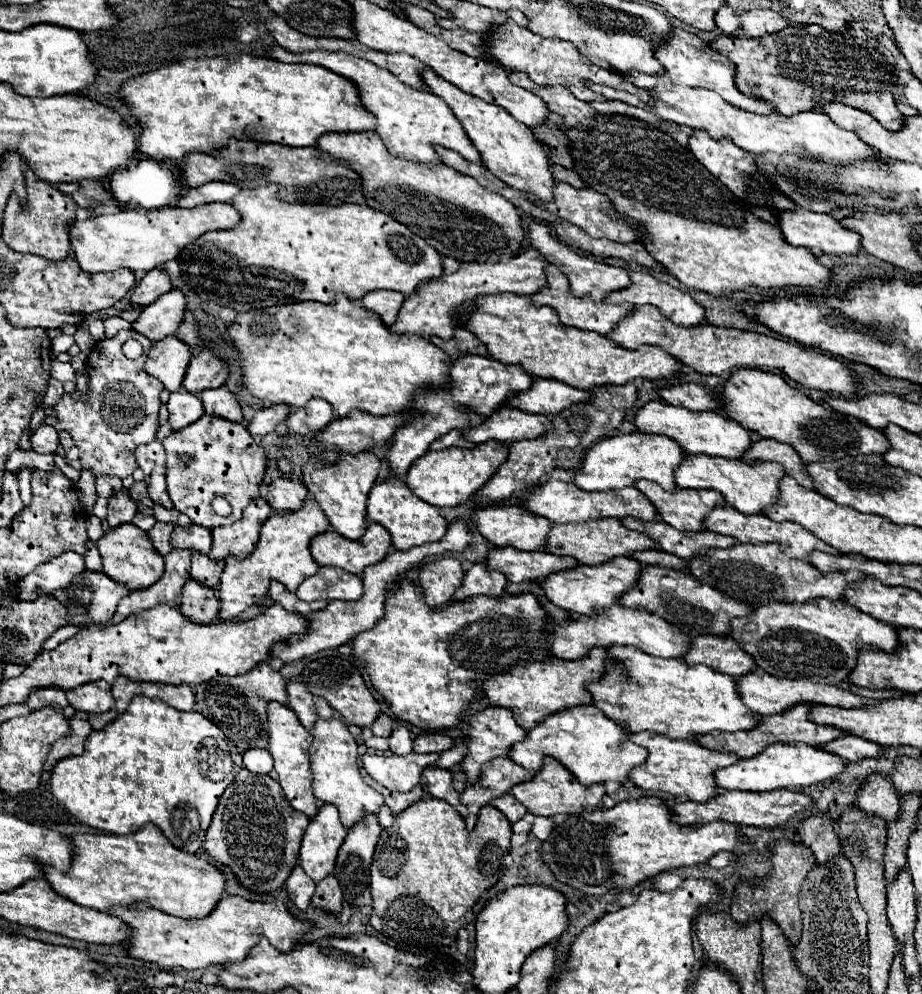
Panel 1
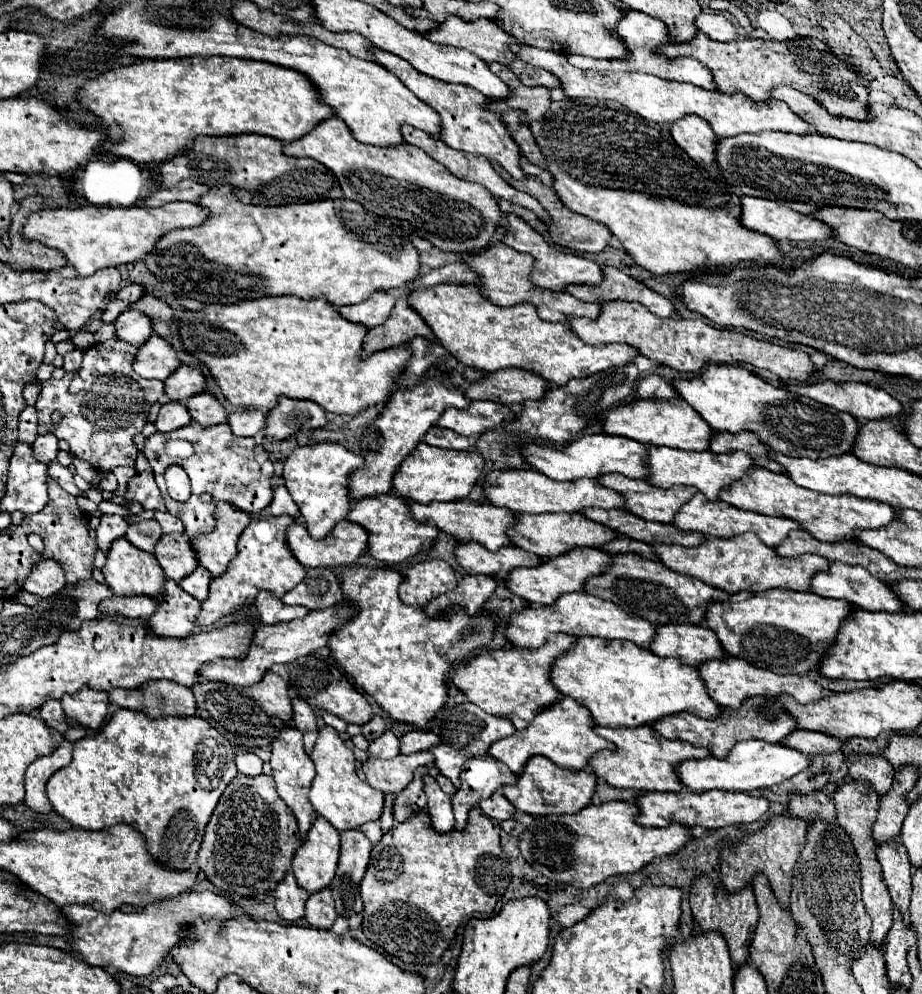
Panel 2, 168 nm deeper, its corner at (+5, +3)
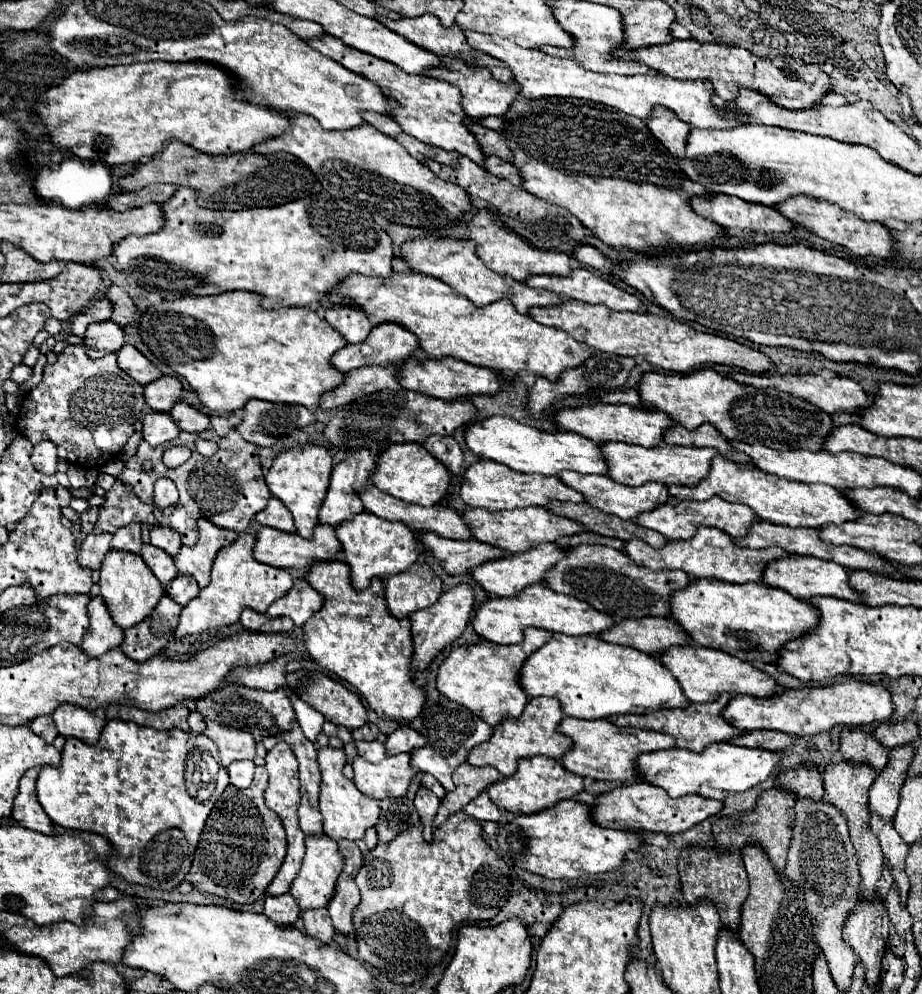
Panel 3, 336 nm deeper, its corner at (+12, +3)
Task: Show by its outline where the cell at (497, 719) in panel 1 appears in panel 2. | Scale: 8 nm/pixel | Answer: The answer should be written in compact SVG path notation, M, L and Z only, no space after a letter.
M461 703L453 707L445 705L439 711L439 733L441 733L441 745L431 749L431 753L435 755L435 767L439 769L441 775L445 775L459 789L461 765L471 757L487 755L487 749L491 747L491 743L513 735L515 727L505 717L493 717L473 703Z

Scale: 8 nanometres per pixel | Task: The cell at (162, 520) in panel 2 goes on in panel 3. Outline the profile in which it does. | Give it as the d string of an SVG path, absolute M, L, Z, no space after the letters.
M152 525L150 527L150 543L168 551L172 557L176 555L176 551L180 549L182 545L182 539L180 535L176 535L174 529L170 527L160 527L160 525Z

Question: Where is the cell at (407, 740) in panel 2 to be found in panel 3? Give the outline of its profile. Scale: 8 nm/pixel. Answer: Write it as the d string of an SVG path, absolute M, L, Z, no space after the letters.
M400 727L388 735L386 751L388 751L388 755L412 753L416 747L424 747L424 743L426 743L426 739L418 731L410 729L410 727Z

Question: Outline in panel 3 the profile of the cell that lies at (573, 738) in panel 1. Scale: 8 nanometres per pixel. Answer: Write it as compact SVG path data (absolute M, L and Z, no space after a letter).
M532 697L528 701L528 705L524 707L524 713L520 715L520 719L506 719L506 723L496 725L492 737L488 741L476 745L470 751L468 763L472 763L474 767L492 765L504 777L508 777L516 771L516 763L522 757L544 755L544 757L552 757L552 759L562 759L562 755L568 753L574 745L568 735L558 731L558 725L562 723L562 715L564 715L564 711L562 711L560 701L556 701L552 697Z

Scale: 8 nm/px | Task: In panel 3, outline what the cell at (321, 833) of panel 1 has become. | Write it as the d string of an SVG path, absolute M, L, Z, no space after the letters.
M324 833L306 837L306 855L304 855L300 873L296 875L296 879L292 881L292 887L290 887L290 895L298 901L302 911L328 905L328 901L332 899L332 893L334 893L336 879L342 873L342 867L344 867L344 863L338 855L338 845L334 839L330 839Z

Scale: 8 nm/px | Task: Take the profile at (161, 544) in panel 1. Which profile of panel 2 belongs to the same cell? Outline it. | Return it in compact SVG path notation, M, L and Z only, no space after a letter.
M155 519L133 523L133 525L129 525L129 529L125 533L125 539L129 543L133 543L137 549L147 551L147 553L153 553L153 547L159 541L159 537L161 537L161 527Z

